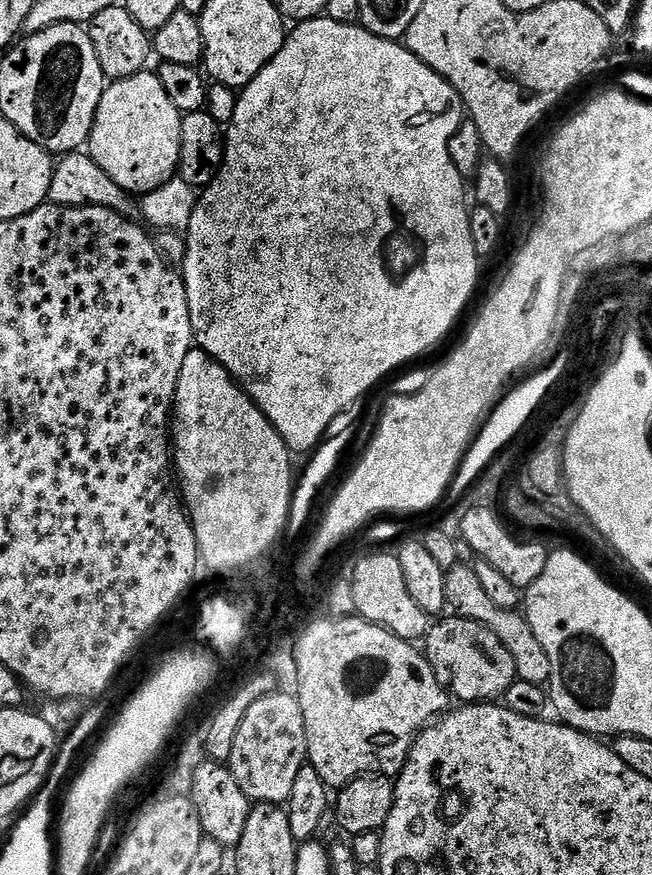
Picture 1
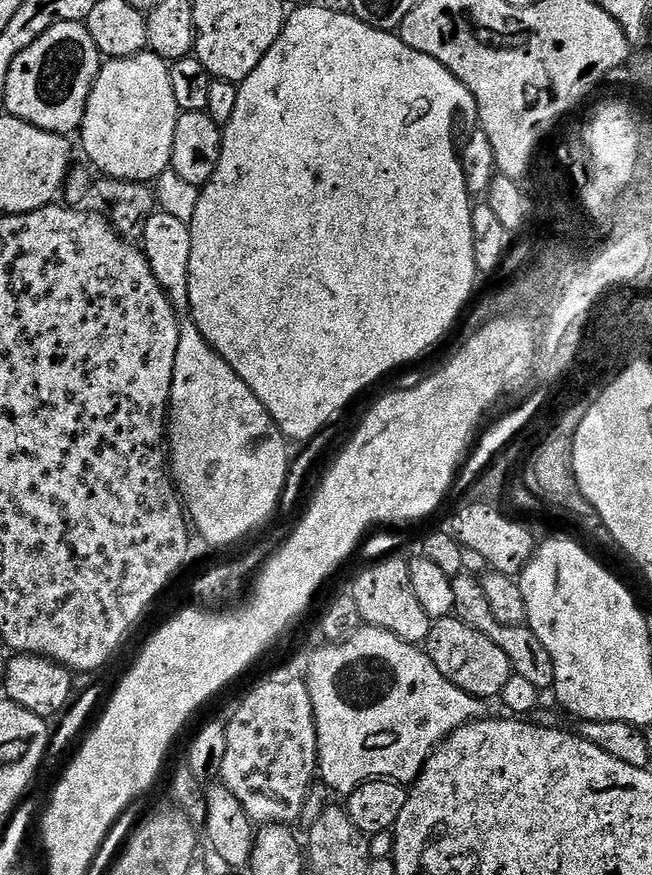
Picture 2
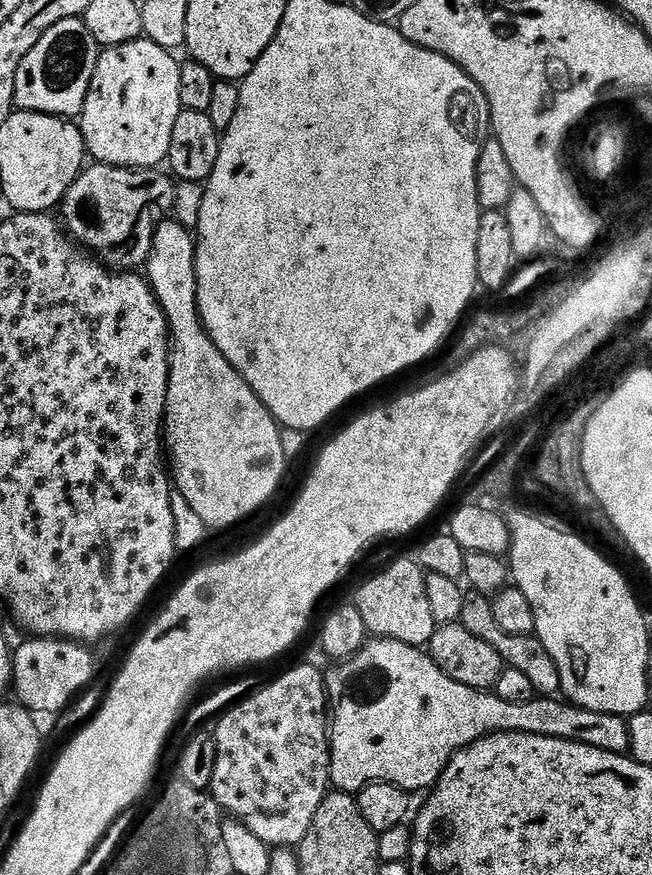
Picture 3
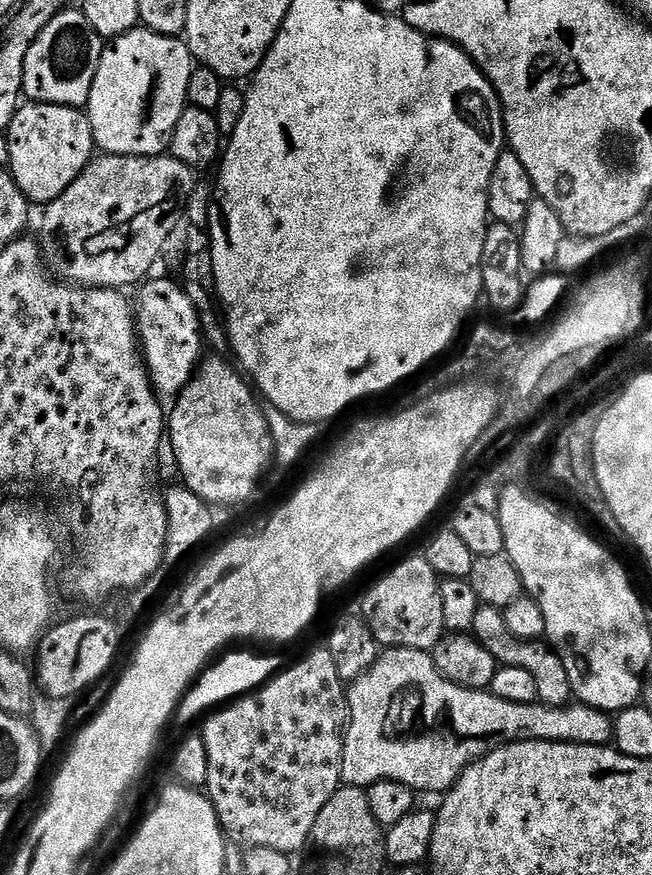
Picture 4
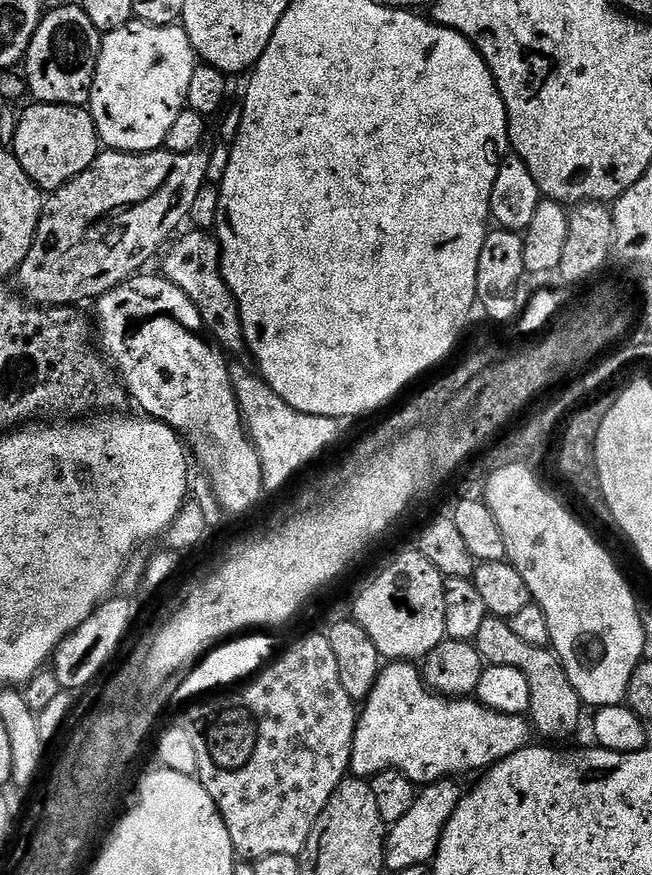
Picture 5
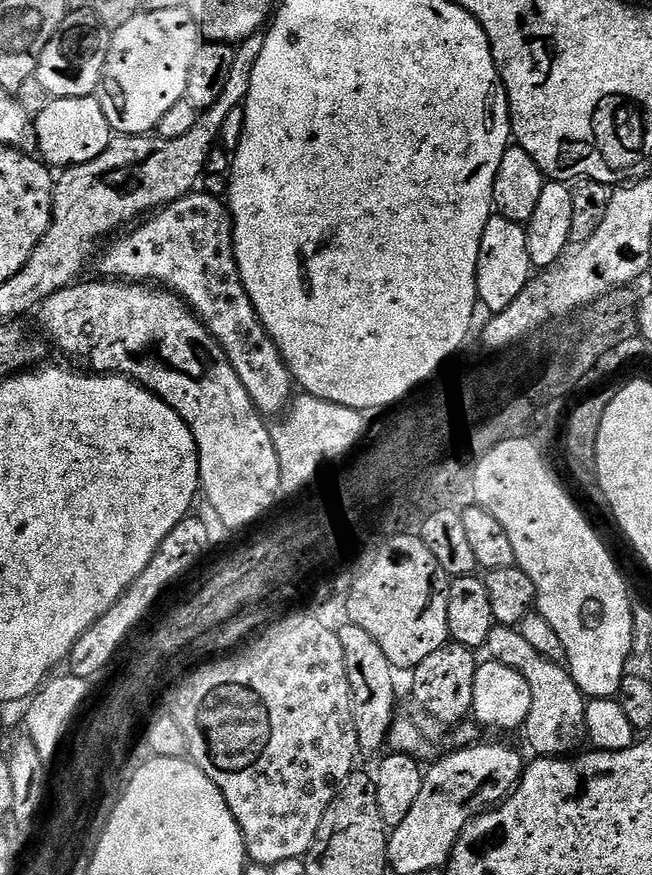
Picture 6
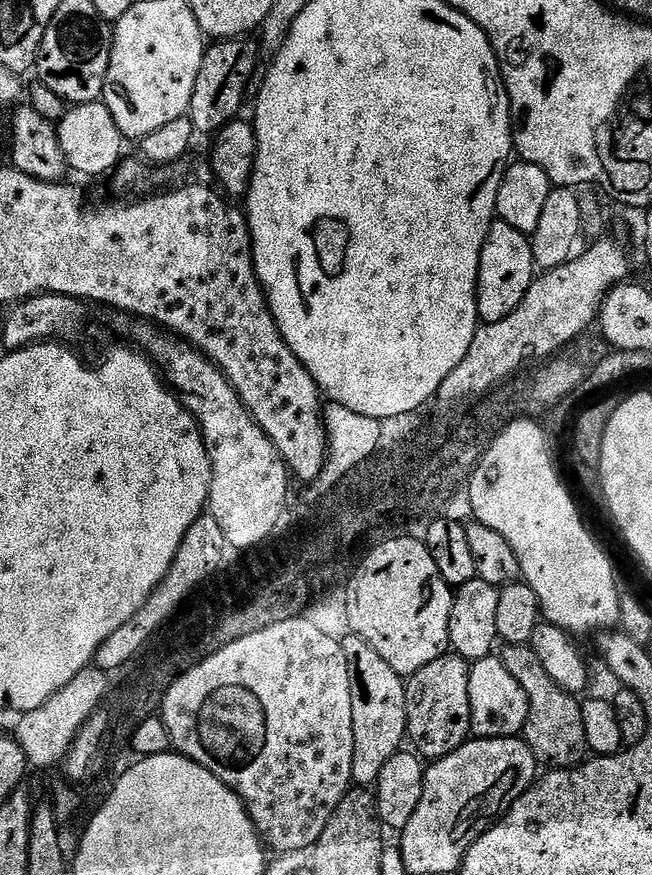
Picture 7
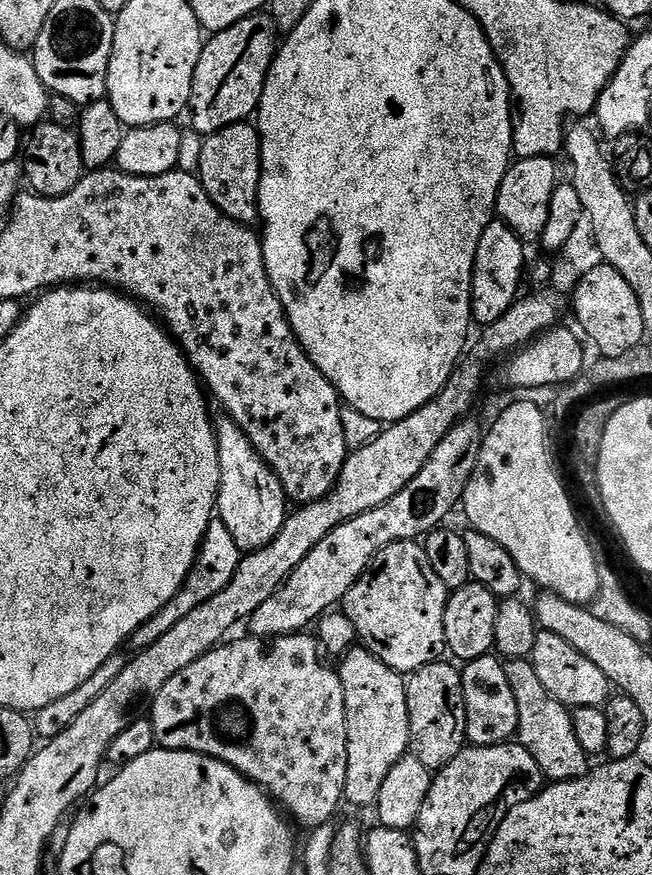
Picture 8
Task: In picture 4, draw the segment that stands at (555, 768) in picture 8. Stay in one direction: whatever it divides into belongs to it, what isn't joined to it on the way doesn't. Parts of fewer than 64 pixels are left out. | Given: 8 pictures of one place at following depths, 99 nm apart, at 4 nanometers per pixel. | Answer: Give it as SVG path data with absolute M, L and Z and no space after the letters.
M481 606L474 614L470 632L476 637L478 643L486 646L486 650L490 650L490 654L494 654L497 665L526 670L526 674L530 674L530 678L534 678L534 690L539 703L563 708L573 699L570 678L566 678L566 666L562 666L560 656L553 652L547 643L514 638L514 634L510 634L510 630L506 630L501 609Z

